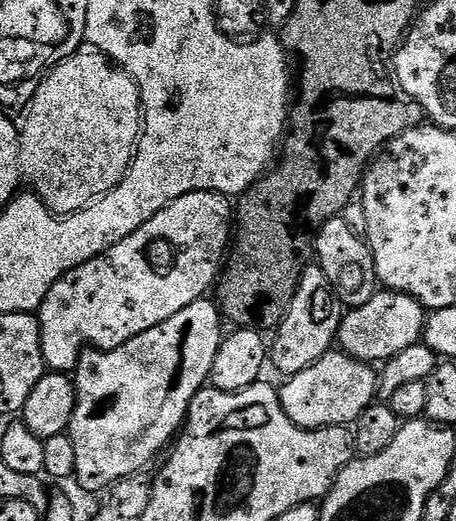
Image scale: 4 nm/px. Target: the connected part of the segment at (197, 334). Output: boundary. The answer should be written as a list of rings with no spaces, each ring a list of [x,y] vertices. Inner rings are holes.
[[[204,298],[185,306],[185,310],[173,314],[173,318],[161,322],[161,326],[153,326],[153,330],[145,330],[145,334],[137,334],[137,338],[129,338],[129,342],[113,350],[84,350],[80,354],[73,373],[75,409],[69,435],[77,454],[74,479],[79,480],[85,491],[107,490],[120,480],[142,473],[146,469],[143,467],[163,447],[166,449],[184,427],[193,398],[208,383],[213,358],[217,358],[219,343],[225,335],[224,329],[219,329],[221,313],[209,301]]]

